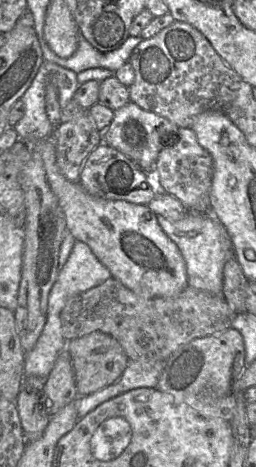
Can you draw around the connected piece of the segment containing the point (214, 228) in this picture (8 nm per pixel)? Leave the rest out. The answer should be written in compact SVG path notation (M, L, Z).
M189 211L184 218L170 221L156 215L158 224L179 248L186 265L188 285L211 294L222 295L223 267L232 256L232 242L227 231L212 214Z

